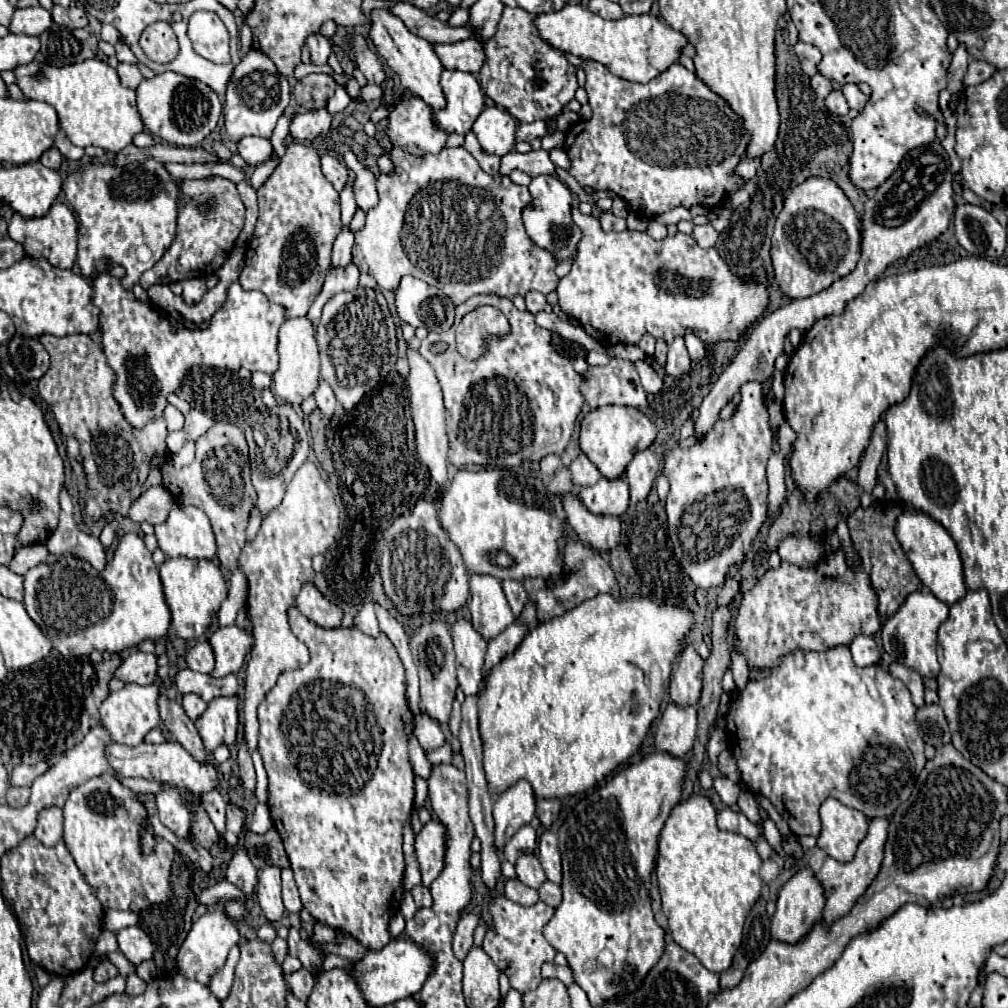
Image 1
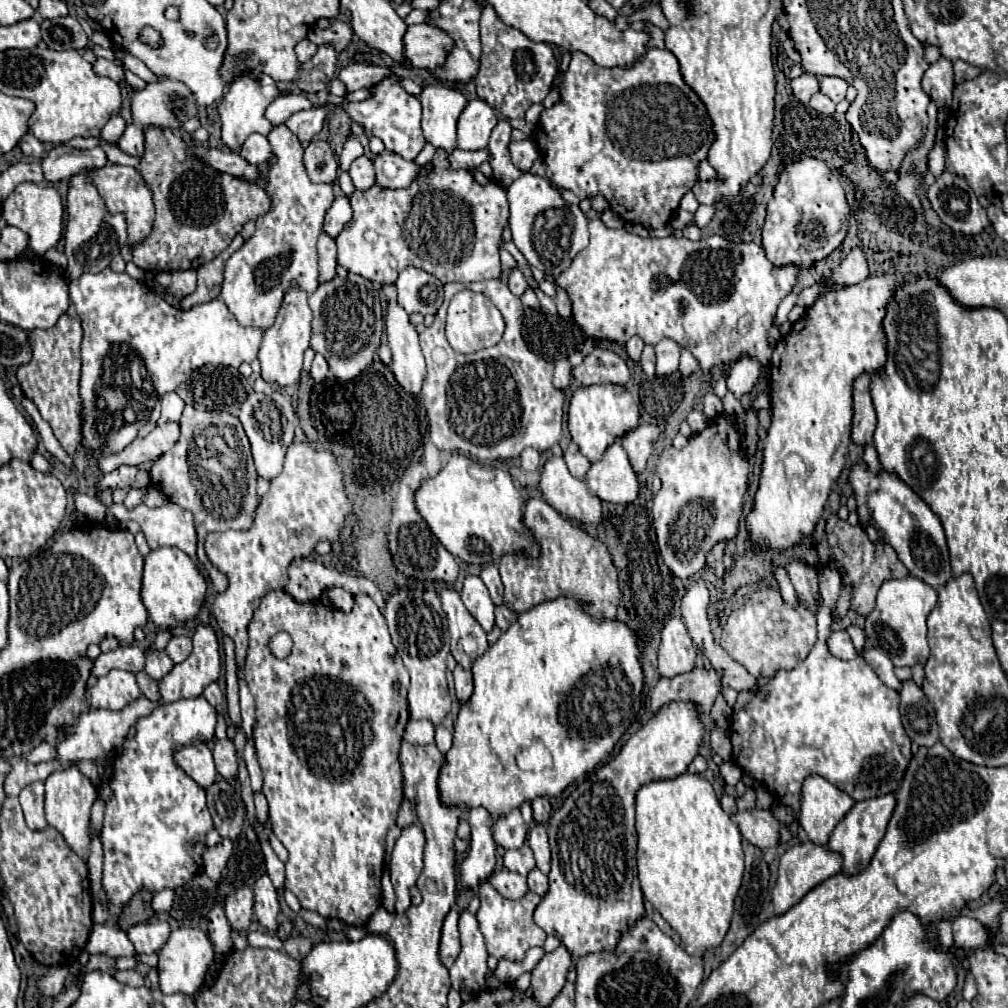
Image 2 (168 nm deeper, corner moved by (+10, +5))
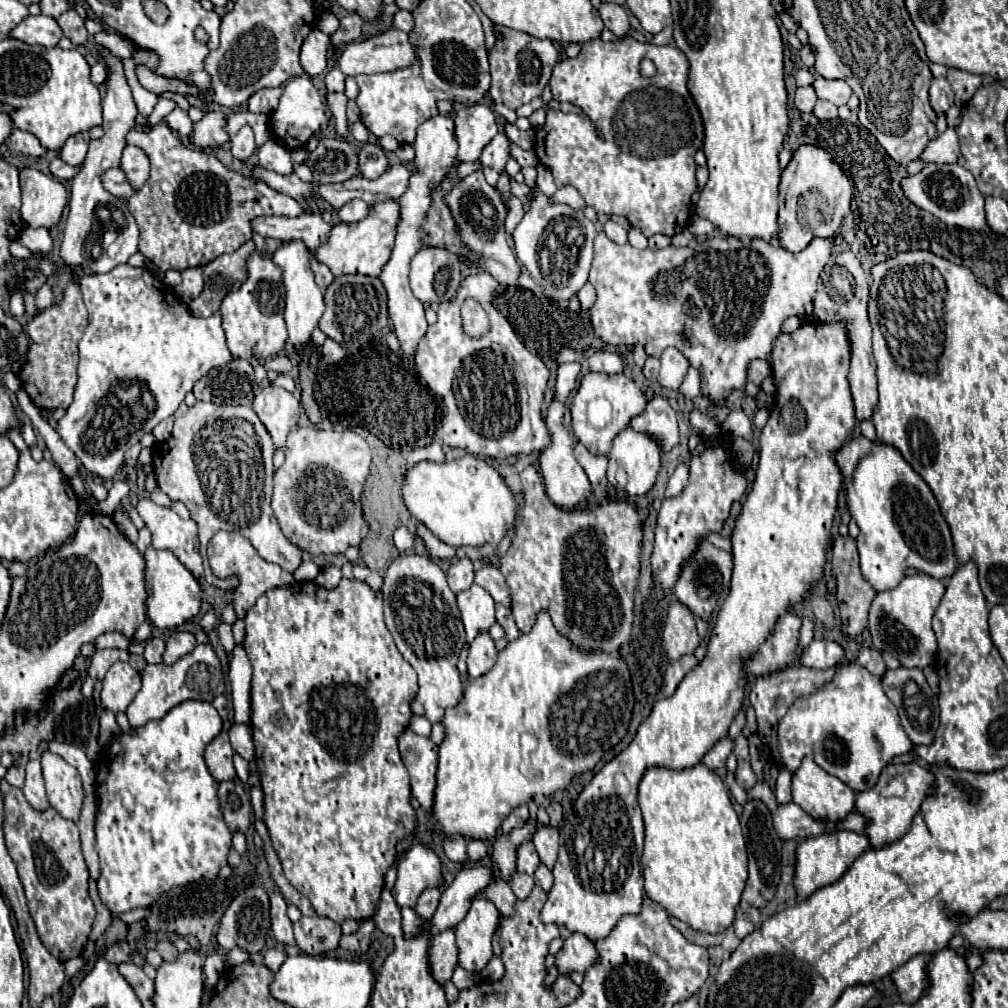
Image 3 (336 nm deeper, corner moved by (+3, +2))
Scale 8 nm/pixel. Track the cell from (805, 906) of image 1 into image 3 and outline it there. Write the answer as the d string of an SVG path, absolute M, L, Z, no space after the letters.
M837 830L833 834L813 836L799 844L797 848L797 868L795 868L795 888L799 896L811 896L815 890L835 884L853 864L861 852L869 848L869 838L851 830Z

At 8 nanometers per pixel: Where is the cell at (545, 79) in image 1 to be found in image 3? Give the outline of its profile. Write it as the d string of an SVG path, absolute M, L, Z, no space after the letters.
M495 26L495 46L489 50L489 64L491 64L491 98L493 102L501 102L507 108L515 110L523 104L529 104L531 98L541 96L545 84L551 78L551 70L557 62L559 54L551 40L541 40L529 36L519 30L511 30L505 26Z

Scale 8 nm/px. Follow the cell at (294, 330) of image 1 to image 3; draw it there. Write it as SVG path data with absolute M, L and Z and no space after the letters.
M287 240L281 242L281 246L275 248L273 258L271 258L281 270L283 270L283 284L285 284L285 294L287 294L287 306L285 306L285 322L289 328L289 344L293 348L301 348L311 340L311 332L317 326L325 302L323 302L323 292L313 280L313 270L311 270L311 252L301 240Z

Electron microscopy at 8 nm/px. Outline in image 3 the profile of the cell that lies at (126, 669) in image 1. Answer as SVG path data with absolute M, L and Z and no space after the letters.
M95 650L91 664L87 668L87 674L95 680L103 680L103 676L107 674L109 666L117 660L127 662L129 660L129 652L127 650Z

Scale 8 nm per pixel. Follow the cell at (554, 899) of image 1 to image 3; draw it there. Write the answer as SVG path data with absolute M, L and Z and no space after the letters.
M539 864L539 868L537 868L537 872L533 874L533 878L535 878L535 884L541 886L545 892L551 890L551 886L553 886L553 876L551 876L551 870L545 868L545 864Z

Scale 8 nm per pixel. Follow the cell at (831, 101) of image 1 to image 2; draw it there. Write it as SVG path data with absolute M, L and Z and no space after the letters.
M816 93L812 99L810 99L810 107L824 113L824 115L832 115L836 105L830 101L830 97L826 97L824 93Z

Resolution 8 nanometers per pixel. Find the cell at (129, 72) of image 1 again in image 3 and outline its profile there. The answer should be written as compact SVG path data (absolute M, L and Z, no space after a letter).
M103 62L93 64L93 66L91 66L91 82L93 82L95 86L99 86L99 84L103 84L103 82L105 82L105 78L107 78L105 64L103 64Z

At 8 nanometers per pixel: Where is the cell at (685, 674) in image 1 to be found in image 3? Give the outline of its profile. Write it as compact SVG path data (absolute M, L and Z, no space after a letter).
M677 600L671 602L663 630L663 644L669 660L675 662L685 654L693 654L699 642L701 638L695 628L693 612L689 612L689 608L685 608L685 604Z

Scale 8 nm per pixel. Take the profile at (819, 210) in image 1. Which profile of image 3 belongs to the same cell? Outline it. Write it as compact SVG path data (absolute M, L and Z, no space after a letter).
M813 144L799 146L787 168L781 172L779 184L779 240L783 248L789 252L801 252L813 238L833 236L849 214L851 194L853 188L849 178L827 150Z

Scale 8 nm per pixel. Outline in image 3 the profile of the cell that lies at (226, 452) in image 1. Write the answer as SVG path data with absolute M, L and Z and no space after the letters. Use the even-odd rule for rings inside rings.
M197 402L195 406L189 408L189 412L185 416L175 420L171 436L153 448L153 468L155 468L155 478L157 478L159 488L171 500L183 502L189 508L191 518L199 526L199 542L201 542L199 550L203 556L205 580L209 584L213 584L215 588L221 588L221 590L233 590L239 584L239 580L235 576L225 578L225 580L217 578L207 564L209 538L219 530L239 532L241 536L251 540L251 544L255 546L255 550L259 552L261 558L273 562L273 532L277 532L277 528L279 528L277 520L273 518L273 510L271 510L273 474L275 474L273 440L271 440L269 432L265 432L265 426L261 424L261 420L253 412L253 408L249 408L249 406L217 406L217 404L209 404L209 402ZM195 456L205 456L205 464L209 464L209 468L205 472L199 472Z

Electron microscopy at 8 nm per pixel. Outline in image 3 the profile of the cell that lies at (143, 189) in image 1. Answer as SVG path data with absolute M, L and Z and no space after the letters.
M121 168L105 170L105 190L109 190L113 196L119 196L125 200L129 200L135 194L135 190L129 186L125 172Z

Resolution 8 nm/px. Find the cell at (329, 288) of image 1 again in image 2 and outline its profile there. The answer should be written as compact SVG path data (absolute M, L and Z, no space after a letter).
M326 233L320 235L318 239L318 269L320 269L320 283L332 281L336 277L336 243L330 239Z

